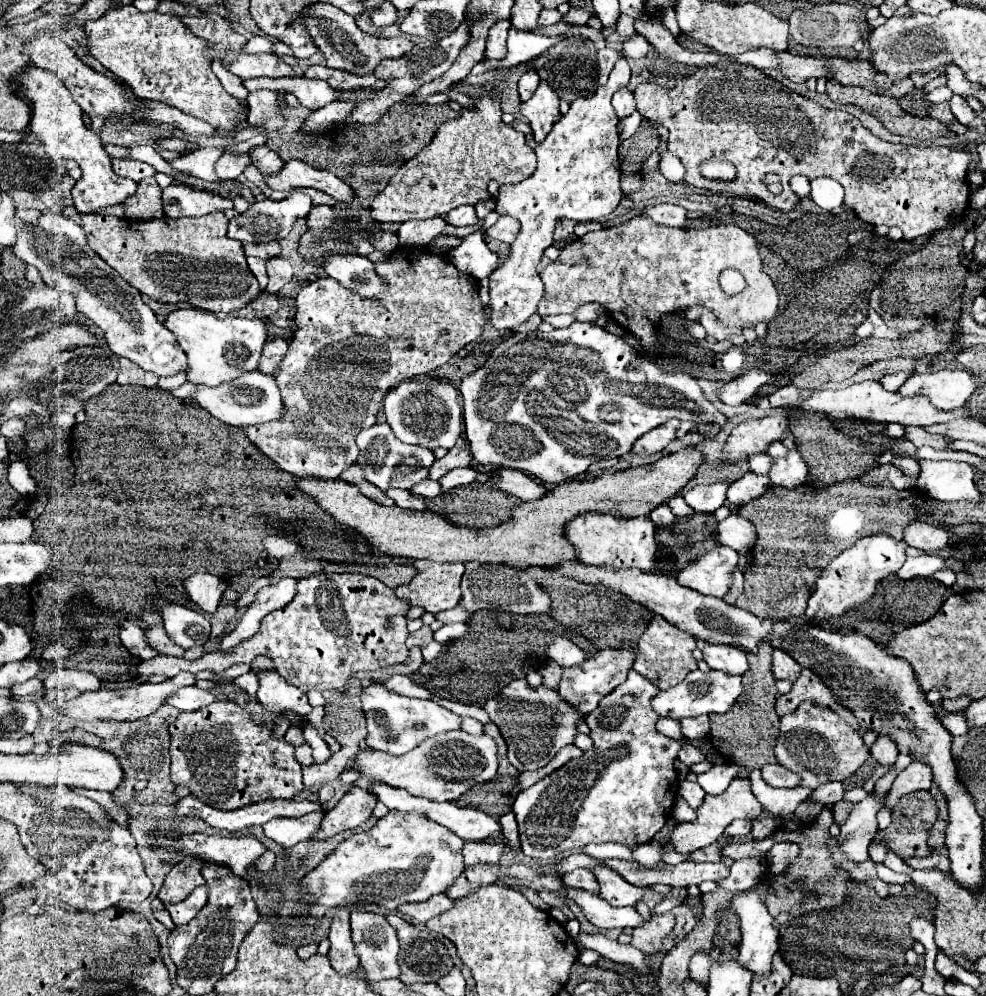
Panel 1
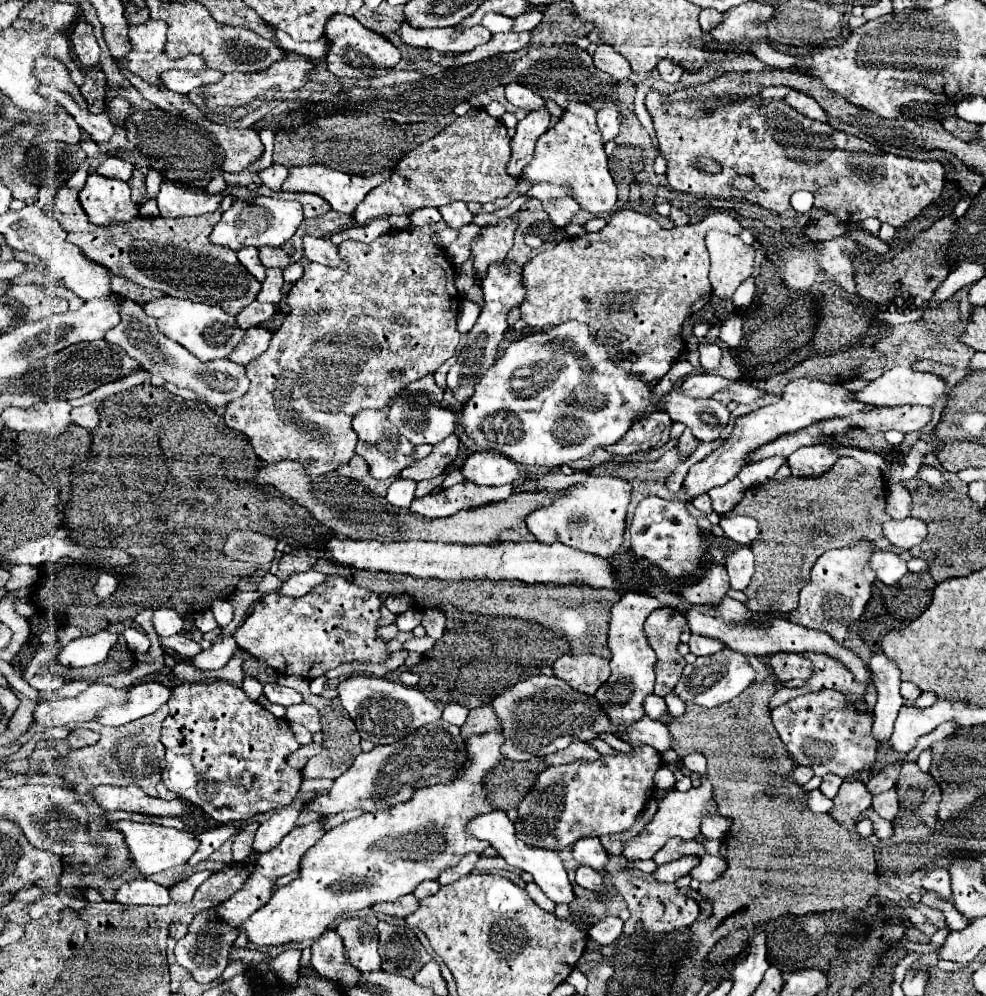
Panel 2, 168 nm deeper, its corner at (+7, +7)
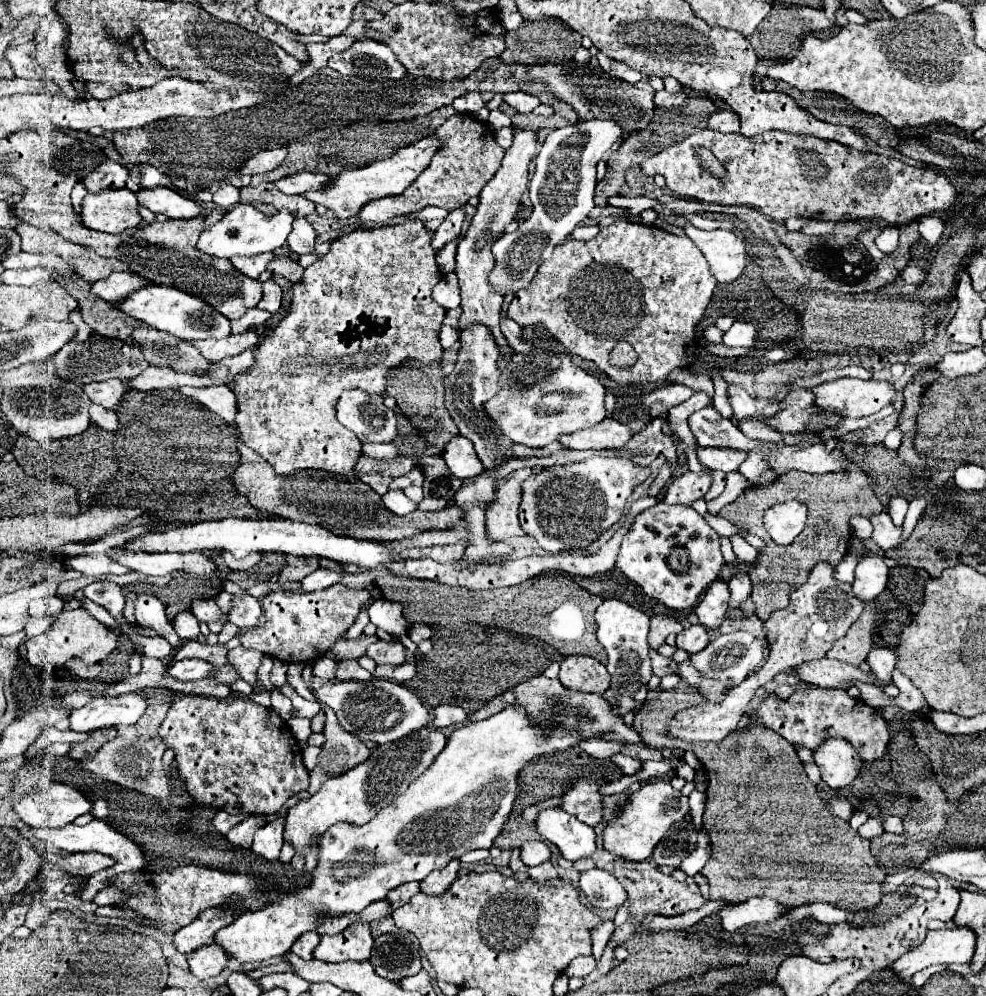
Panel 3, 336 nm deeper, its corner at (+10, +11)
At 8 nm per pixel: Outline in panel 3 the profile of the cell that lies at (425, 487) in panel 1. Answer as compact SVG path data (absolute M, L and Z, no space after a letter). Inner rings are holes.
M389 489L383 495L383 503L389 511L393 511L397 515L407 515L417 509L417 505L413 501L409 501L409 497L405 497L405 493L401 489Z

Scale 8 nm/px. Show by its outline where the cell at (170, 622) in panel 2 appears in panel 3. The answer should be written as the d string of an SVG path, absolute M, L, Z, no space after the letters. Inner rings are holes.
M149 593L137 595L137 601L135 601L135 617L137 617L137 623L141 627L147 627L147 629L157 631L173 647L179 647L181 645L181 639L175 633L171 621L165 615L165 607L163 607L163 603L157 597L153 597Z

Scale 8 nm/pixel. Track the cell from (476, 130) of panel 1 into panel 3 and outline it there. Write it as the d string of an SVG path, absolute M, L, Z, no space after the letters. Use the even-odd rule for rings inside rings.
M455 113L433 135L437 137L437 141L441 141L441 149L437 149L429 167L413 181L413 185L409 185L409 189L405 189L405 193L397 197L383 197L377 201L369 201L369 205L365 205L365 209L361 209L359 213L361 221L383 223L387 219L419 211L427 205L437 205L447 211L463 207L469 197L477 197L481 193L487 181L501 167L503 147L497 143L493 129L471 115Z

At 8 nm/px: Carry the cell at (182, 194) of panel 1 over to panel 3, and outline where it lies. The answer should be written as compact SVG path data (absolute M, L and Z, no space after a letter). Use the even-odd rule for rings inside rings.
M155 187L155 189L141 189L137 193L141 205L151 209L153 213L163 213L169 219L191 219L197 217L203 209L189 197L169 189L169 187Z

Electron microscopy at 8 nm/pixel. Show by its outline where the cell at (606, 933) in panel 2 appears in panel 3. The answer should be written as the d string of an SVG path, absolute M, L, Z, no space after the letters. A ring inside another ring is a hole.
M605 919L601 925L597 925L593 931L591 931L591 939L593 939L593 957L599 959L611 933L615 929L615 921L613 919Z

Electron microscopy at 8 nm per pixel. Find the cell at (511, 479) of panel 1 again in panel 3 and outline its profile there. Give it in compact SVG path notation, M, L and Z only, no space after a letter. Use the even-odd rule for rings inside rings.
M455 437L447 447L445 447L445 455L443 455L447 467L451 469L451 473L459 479L471 479L475 475L479 475L481 471L485 471L483 461L477 457L473 443L465 437Z

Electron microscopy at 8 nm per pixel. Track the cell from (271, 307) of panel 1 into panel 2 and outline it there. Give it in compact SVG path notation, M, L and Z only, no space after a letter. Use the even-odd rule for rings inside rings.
M254 301L252 305L248 305L242 313L236 315L236 321L242 329L250 329L266 319L270 319L274 315L274 305L268 305L268 303L260 303L260 301Z

